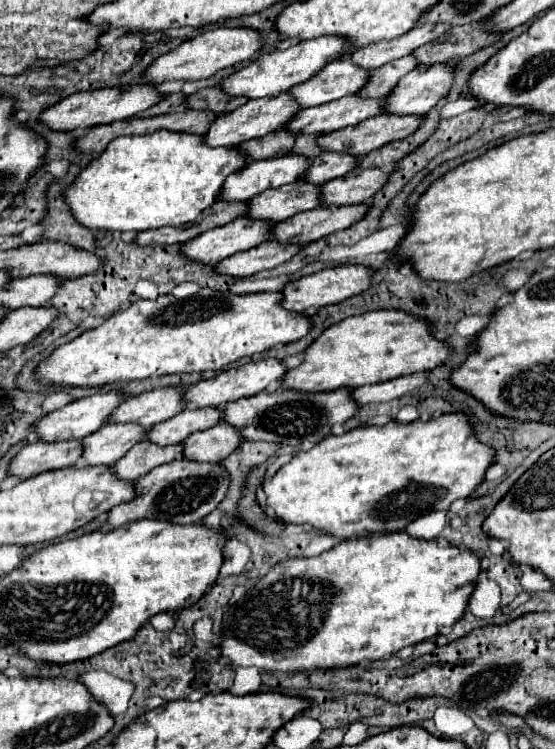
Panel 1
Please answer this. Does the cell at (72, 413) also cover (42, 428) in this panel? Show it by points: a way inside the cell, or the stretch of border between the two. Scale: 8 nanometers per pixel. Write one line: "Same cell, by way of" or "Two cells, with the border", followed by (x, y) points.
Same cell, by way of (57, 416)

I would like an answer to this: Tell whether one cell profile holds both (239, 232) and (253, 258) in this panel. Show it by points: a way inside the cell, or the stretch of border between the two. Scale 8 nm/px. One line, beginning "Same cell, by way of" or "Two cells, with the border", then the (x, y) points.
Two cells, with the border (213, 266), (227, 259), (230, 255), (240, 254), (240, 251), (247, 251), (252, 247), (257, 247), (260, 243), (264, 243), (264, 241), (271, 240)

